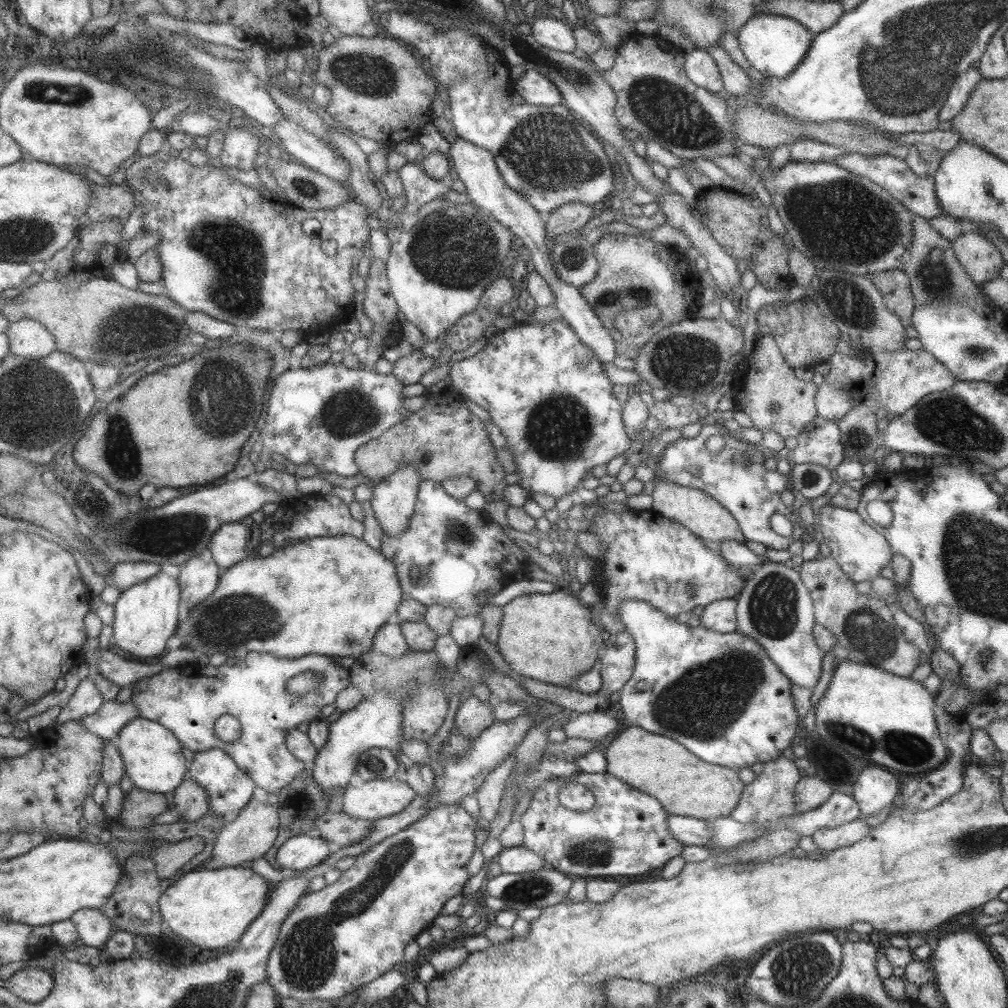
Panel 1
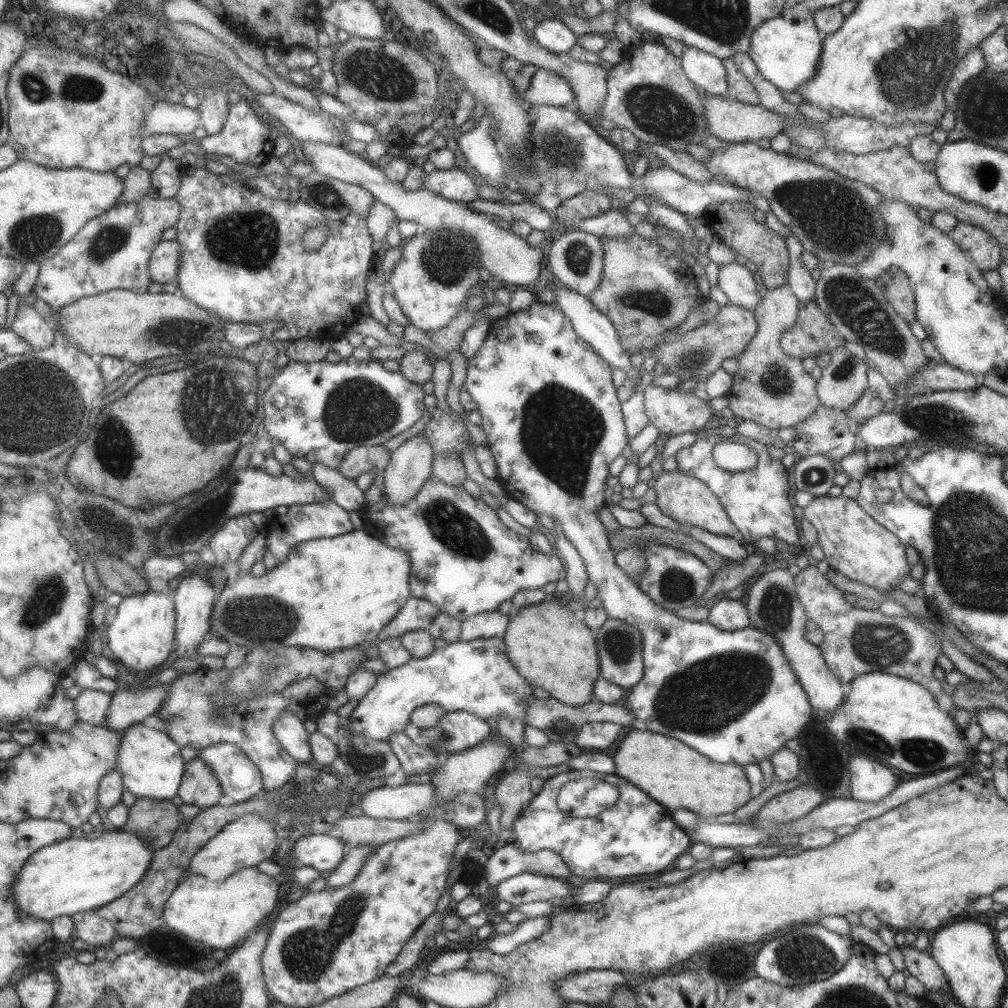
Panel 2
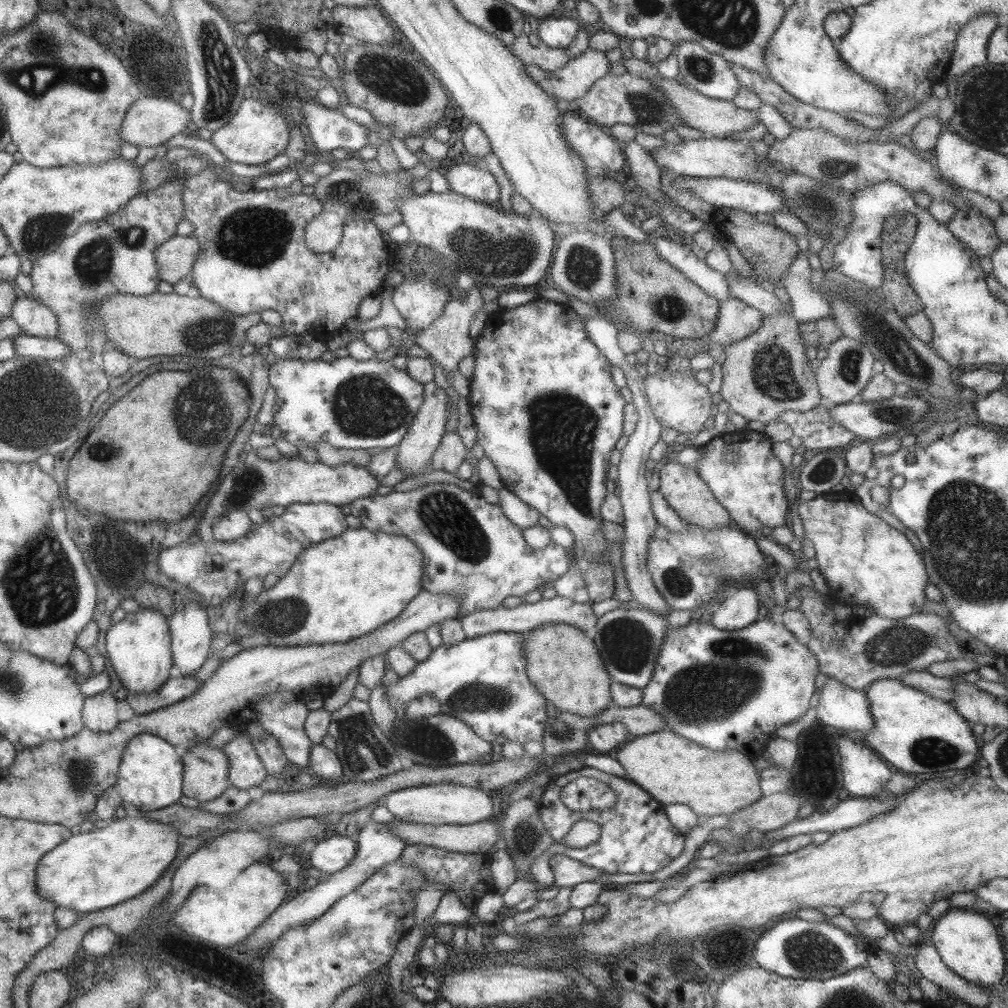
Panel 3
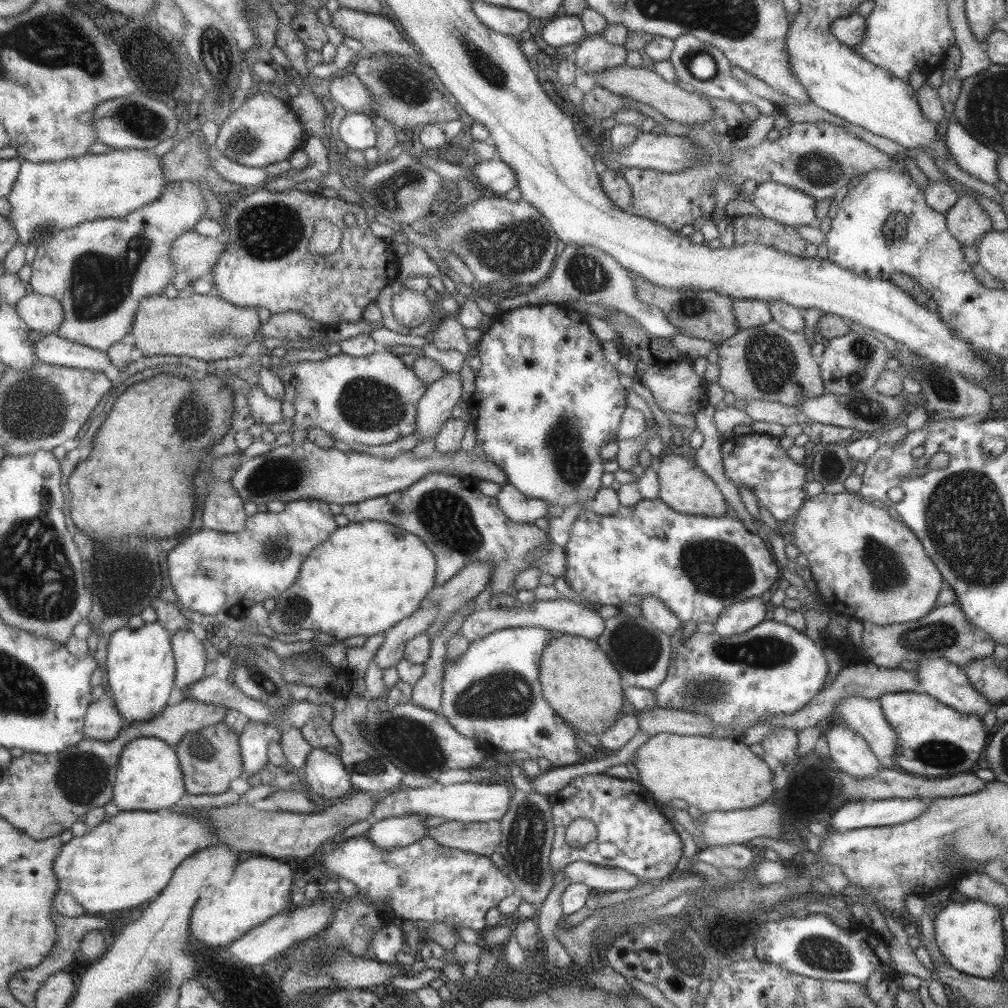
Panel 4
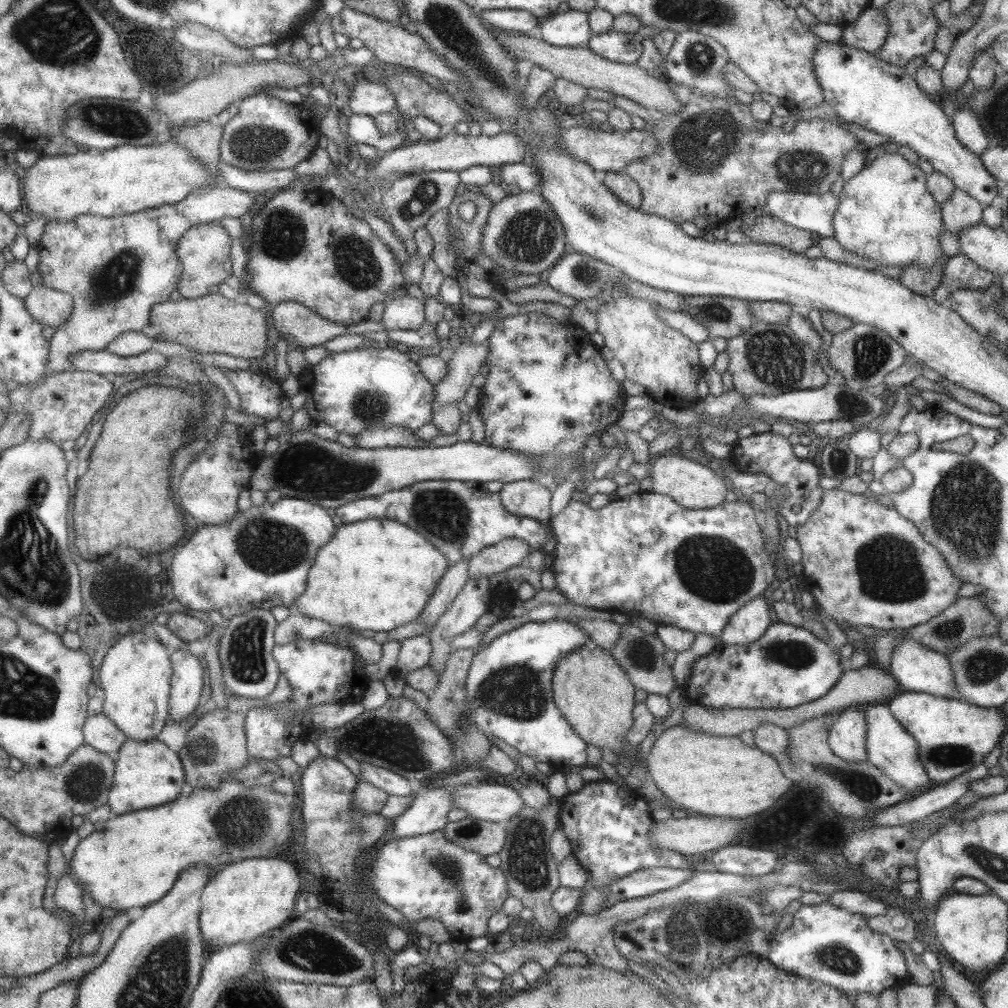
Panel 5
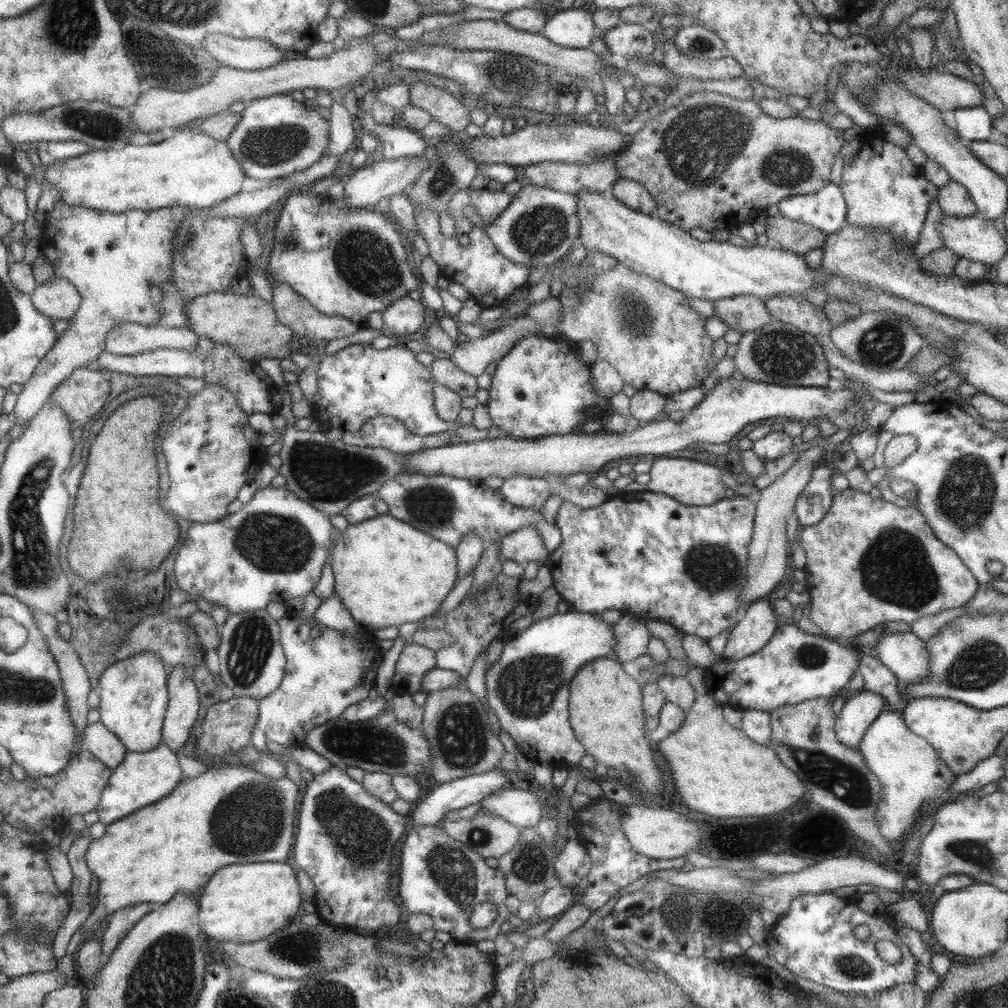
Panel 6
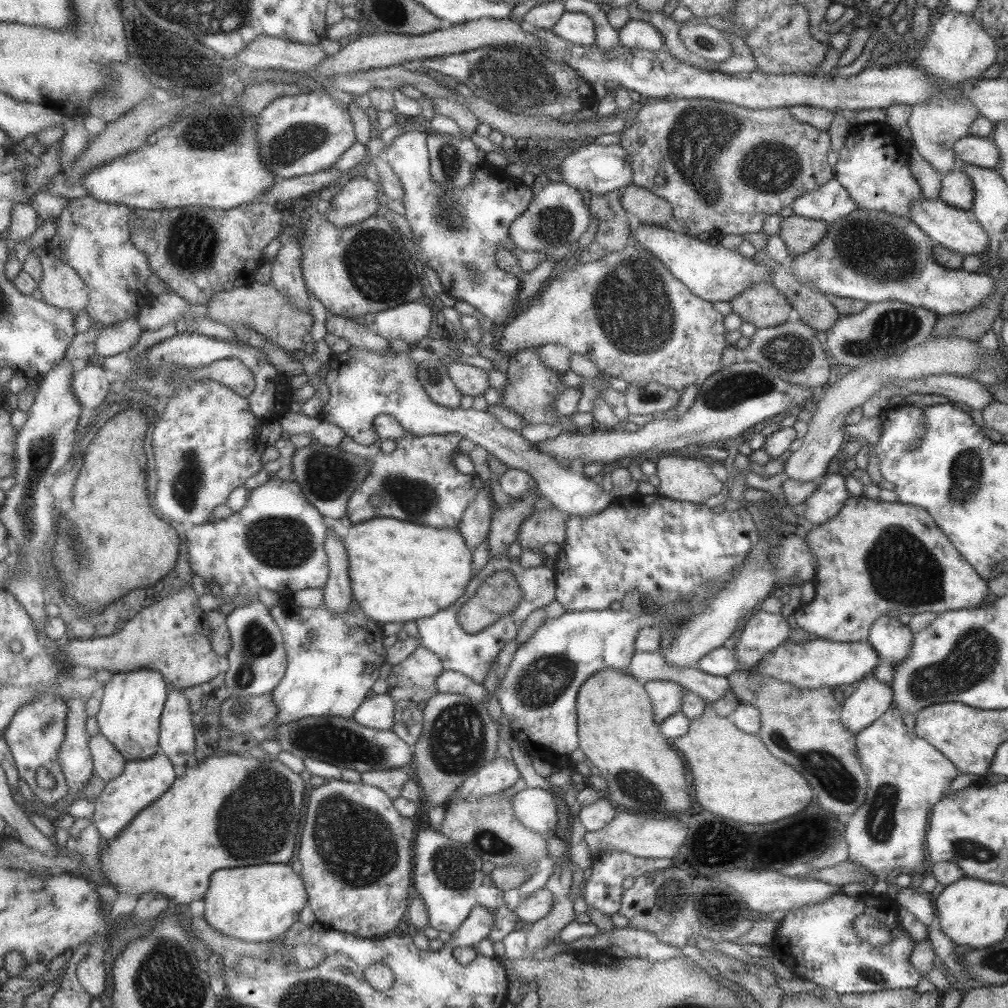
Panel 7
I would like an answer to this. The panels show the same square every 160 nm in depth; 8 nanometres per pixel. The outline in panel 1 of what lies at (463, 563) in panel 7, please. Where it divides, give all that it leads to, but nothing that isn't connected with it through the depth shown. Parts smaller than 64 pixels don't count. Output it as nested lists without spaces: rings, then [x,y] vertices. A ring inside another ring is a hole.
[[[349,535],[287,539],[281,547],[274,549],[267,556],[259,557],[255,553],[240,560],[237,564],[233,564],[233,566],[230,566],[223,572],[218,578],[215,590],[207,598],[201,600],[201,602],[195,603],[187,611],[185,620],[181,620],[176,624],[174,636],[181,640],[180,646],[191,649],[192,652],[197,651],[205,655],[215,653],[233,654],[235,650],[243,649],[246,651],[272,654],[277,658],[299,658],[306,654],[325,655],[326,657],[352,656],[355,658],[362,653],[372,650],[372,640],[375,633],[380,629],[380,626],[388,622],[389,615],[395,612],[403,597],[393,563],[387,560],[380,551],[371,549],[362,539]]]

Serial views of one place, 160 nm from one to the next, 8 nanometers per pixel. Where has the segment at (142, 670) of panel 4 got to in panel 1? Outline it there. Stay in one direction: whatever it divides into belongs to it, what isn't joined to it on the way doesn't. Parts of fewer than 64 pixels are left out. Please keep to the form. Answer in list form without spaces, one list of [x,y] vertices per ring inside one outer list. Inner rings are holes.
[[[159,571],[145,581],[138,582],[136,585],[130,586],[127,590],[122,590],[119,597],[113,605],[114,619],[111,625],[113,644],[125,653],[132,654],[134,659],[142,660],[142,658],[151,658],[151,656],[159,656],[165,654],[165,641],[171,634],[174,634],[177,621],[177,606],[179,606],[180,588],[177,581],[165,572]]]

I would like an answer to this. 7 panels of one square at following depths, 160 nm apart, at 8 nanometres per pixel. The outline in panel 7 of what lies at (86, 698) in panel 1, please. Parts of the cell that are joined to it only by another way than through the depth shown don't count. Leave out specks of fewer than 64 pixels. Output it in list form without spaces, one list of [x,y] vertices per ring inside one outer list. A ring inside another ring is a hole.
[[[93,734],[88,738],[88,750],[92,760],[92,774],[97,775],[103,784],[121,775],[126,761],[101,734]]]

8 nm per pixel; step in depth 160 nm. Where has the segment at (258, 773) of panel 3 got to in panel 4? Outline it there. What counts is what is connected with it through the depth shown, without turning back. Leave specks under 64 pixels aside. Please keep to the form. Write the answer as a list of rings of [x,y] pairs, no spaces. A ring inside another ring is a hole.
[[[248,722],[239,734],[239,749],[242,776],[251,776],[259,773],[268,764],[266,756],[268,742],[279,742],[278,726],[269,722]]]

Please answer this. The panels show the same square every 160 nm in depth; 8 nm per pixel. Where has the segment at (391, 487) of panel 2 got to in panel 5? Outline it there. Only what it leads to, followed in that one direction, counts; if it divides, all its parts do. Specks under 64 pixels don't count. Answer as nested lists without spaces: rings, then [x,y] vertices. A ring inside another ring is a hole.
[[[464,340],[447,362],[447,376],[437,382],[433,388],[433,411],[456,404],[464,399],[467,389],[471,387],[472,378],[479,374],[479,366],[484,364],[485,355],[489,346],[483,344],[470,344]]]

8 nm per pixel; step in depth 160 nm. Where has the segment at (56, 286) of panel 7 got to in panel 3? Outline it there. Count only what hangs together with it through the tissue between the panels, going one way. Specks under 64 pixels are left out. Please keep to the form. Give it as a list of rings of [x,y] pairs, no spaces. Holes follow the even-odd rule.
[[[17,297],[10,317],[23,334],[37,338],[54,338],[58,333],[57,317],[33,298]]]

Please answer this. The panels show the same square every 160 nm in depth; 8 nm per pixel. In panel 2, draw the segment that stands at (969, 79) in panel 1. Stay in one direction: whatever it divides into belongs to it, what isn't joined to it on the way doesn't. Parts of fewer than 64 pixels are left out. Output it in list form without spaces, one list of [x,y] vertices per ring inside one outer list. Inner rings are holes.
[[[971,49],[961,61],[955,64],[954,69],[950,73],[950,77],[944,88],[944,105],[945,108],[952,109],[958,101],[958,94],[961,87],[970,78],[981,74],[985,71],[986,62],[984,61],[981,49]]]

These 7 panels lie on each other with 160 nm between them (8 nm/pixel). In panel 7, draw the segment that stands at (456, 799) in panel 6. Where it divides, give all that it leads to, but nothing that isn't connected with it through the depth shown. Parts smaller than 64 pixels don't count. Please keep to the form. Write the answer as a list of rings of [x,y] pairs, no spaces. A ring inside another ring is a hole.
[[[496,755],[475,774],[467,776],[454,794],[459,801],[473,801],[505,791],[513,786],[519,777],[513,760],[505,761],[505,758]]]

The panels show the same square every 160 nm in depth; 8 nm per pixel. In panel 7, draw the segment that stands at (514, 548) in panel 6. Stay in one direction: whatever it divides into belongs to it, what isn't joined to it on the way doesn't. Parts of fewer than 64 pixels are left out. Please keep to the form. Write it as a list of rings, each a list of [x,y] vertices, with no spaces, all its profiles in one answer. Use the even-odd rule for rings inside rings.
[[[553,506],[545,510],[532,511],[527,518],[521,521],[516,540],[520,548],[541,550],[547,542],[560,545],[565,540],[564,515]]]

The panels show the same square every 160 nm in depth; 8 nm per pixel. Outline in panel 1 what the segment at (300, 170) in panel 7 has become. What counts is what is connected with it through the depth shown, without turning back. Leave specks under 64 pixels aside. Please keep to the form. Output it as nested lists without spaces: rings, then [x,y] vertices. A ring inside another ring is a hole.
[[[237,121],[229,124],[225,131],[224,145],[216,164],[223,167],[249,170],[253,168],[253,159],[257,154],[257,147],[264,141],[251,135],[241,127]]]

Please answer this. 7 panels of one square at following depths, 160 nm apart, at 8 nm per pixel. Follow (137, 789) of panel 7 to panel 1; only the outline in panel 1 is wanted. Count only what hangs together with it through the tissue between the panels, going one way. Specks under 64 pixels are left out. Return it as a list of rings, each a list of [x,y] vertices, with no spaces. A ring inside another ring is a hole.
[[[140,717],[133,718],[121,728],[114,742],[124,764],[124,772],[133,787],[145,792],[165,794],[173,792],[184,780],[185,760],[181,753],[182,747],[161,723]]]

